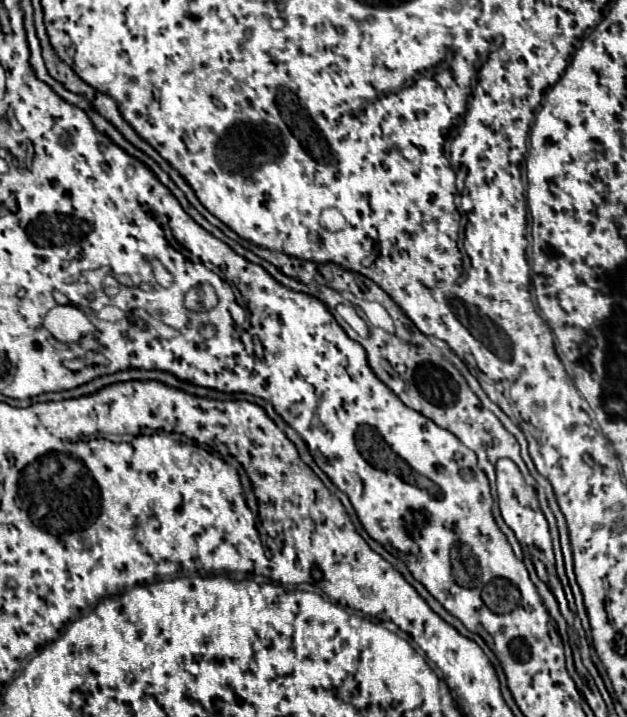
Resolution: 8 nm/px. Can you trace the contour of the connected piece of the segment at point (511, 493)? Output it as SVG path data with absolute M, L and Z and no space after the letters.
M503 458L497 462L497 494L499 494L499 508L505 524L515 532L519 544L531 552L537 576L545 584L561 584L555 572L555 558L553 558L553 548L551 548L551 536L549 536L549 526L547 520L539 508L537 494L531 486L525 484L519 468L515 462L509 458Z

